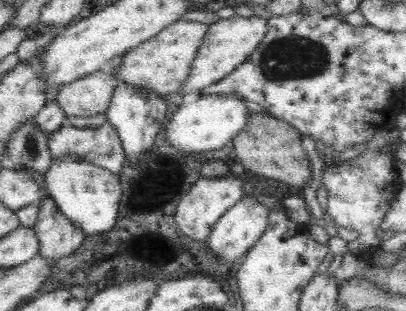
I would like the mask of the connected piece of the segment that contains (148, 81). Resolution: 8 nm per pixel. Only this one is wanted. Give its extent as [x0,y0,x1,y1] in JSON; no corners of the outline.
[113,19,210,97]

